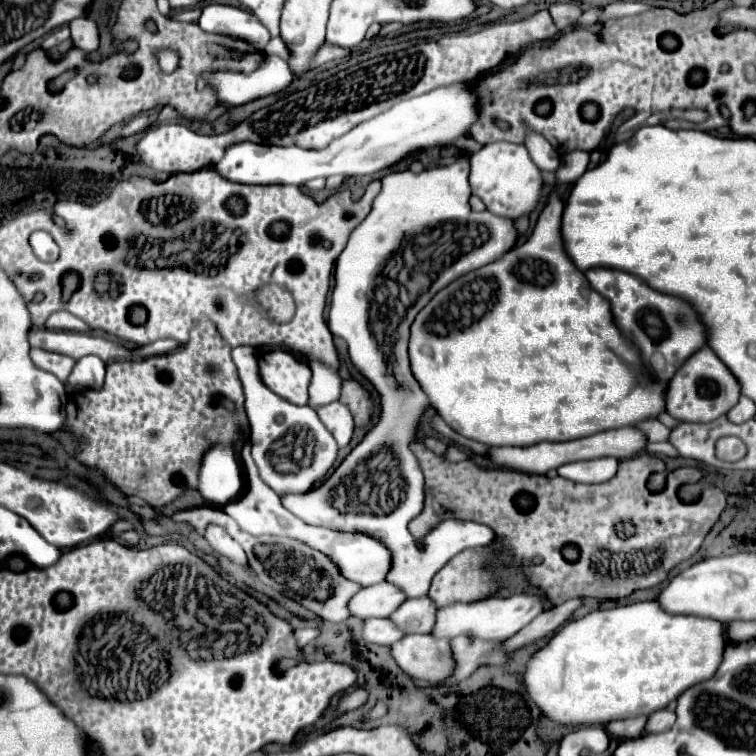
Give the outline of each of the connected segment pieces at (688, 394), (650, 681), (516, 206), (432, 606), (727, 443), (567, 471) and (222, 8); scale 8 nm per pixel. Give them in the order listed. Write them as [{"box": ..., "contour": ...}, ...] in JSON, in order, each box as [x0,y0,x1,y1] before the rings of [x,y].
[{"box":[668,347,742,423],"contour":[[[710,347],[696,351],[672,377],[668,387],[668,413],[678,421],[692,421],[692,423],[708,423],[722,415],[726,415],[742,397],[740,383],[732,375],[732,371],[716,357]]]},{"box":[524,601,726,725],"contour":[[[642,601],[642,603],[632,603],[632,605],[626,605],[626,607],[616,607],[616,609],[606,609],[606,611],[594,611],[594,613],[588,613],[586,617],[582,617],[578,621],[566,623],[550,639],[550,643],[544,649],[534,653],[534,657],[530,659],[530,663],[526,667],[526,673],[524,673],[524,685],[528,689],[528,695],[534,699],[534,703],[552,721],[558,721],[562,725],[604,725],[604,723],[616,721],[616,719],[650,715],[650,713],[654,713],[658,709],[664,709],[670,701],[676,701],[680,697],[680,693],[684,693],[692,685],[698,685],[700,681],[708,681],[708,677],[712,677],[716,673],[716,669],[718,669],[718,665],[722,661],[724,647],[726,647],[726,641],[724,641],[724,623],[720,623],[716,619],[696,617],[696,615],[672,615],[672,613],[666,613],[660,605],[656,605],[656,601]]]},{"box":[470,141,544,219],"contour":[[[502,141],[502,143],[484,145],[478,153],[470,157],[470,187],[472,193],[484,201],[490,213],[498,217],[518,219],[534,211],[534,207],[540,201],[544,181],[540,169],[528,155],[528,149],[524,145]]]},{"box":[390,597,436,633],"contour":[[[430,597],[408,599],[390,617],[406,633],[430,633],[436,623],[436,603]]]},{"box":[718,439,746,461],"contour":[[[720,439],[718,441],[718,457],[724,461],[738,461],[742,459],[746,453],[746,449],[736,449],[736,439]]]},{"box":[558,457,618,483],"contour":[[[600,457],[592,461],[576,461],[558,467],[558,475],[566,477],[574,483],[604,483],[616,475],[618,459],[614,457]]]},{"box":[198,3,270,51],"contour":[[[210,3],[202,9],[202,17],[198,25],[208,33],[220,33],[220,35],[244,39],[252,43],[258,51],[262,51],[270,41],[268,29],[252,13],[240,7]]]}]

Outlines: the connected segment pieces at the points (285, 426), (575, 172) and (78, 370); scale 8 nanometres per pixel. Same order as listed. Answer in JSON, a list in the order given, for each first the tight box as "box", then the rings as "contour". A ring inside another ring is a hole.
[{"box":[232,347,338,495],"contour":[[[234,347],[232,359],[238,367],[240,381],[244,385],[246,395],[246,413],[250,419],[250,441],[252,441],[252,457],[258,465],[262,481],[272,487],[278,495],[284,493],[302,493],[314,487],[320,479],[326,477],[330,467],[336,461],[338,445],[330,431],[322,425],[316,411],[312,407],[298,407],[288,403],[286,399],[274,395],[258,373],[258,357],[252,347]],[[302,449],[312,449],[312,459],[306,467],[302,467]]]},{"box":[556,151,588,183],"contour":[[[572,151],[562,157],[562,167],[556,171],[558,183],[574,183],[588,167],[588,153],[586,151]]]},{"box":[68,357,106,389],"contour":[[[82,357],[68,377],[68,383],[78,389],[100,389],[104,385],[104,369],[106,363],[100,357]]]}]

